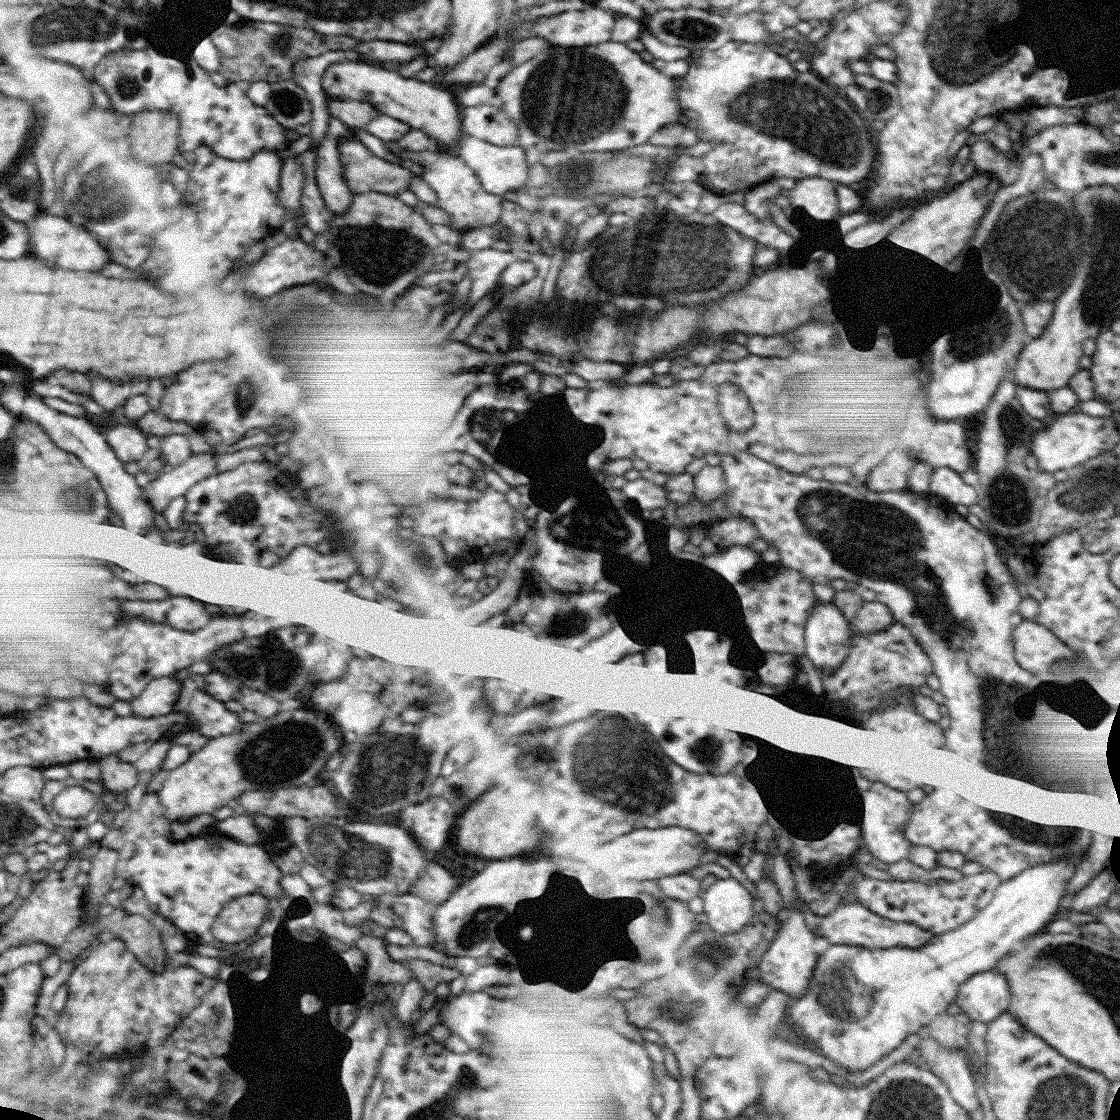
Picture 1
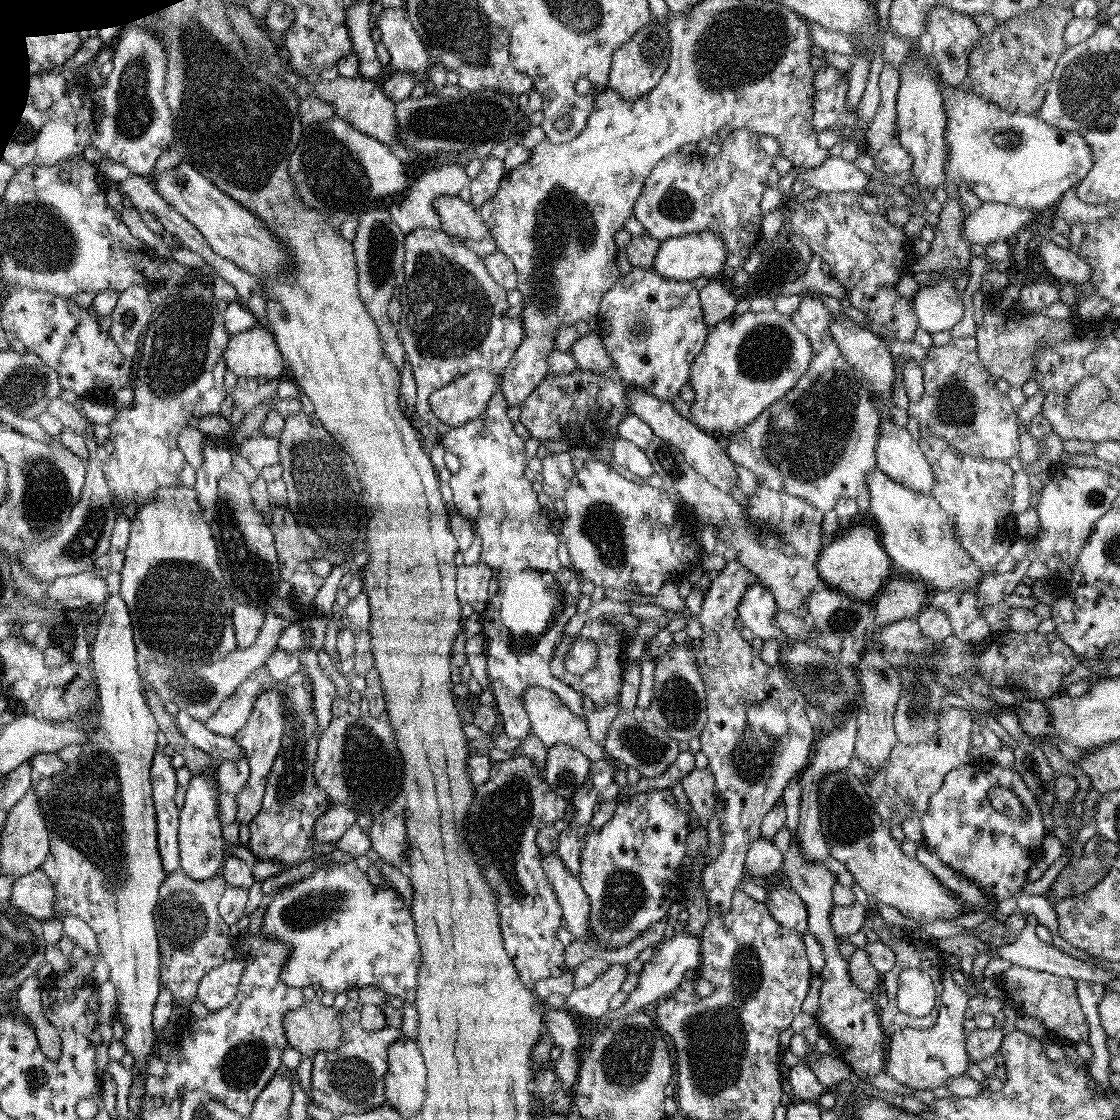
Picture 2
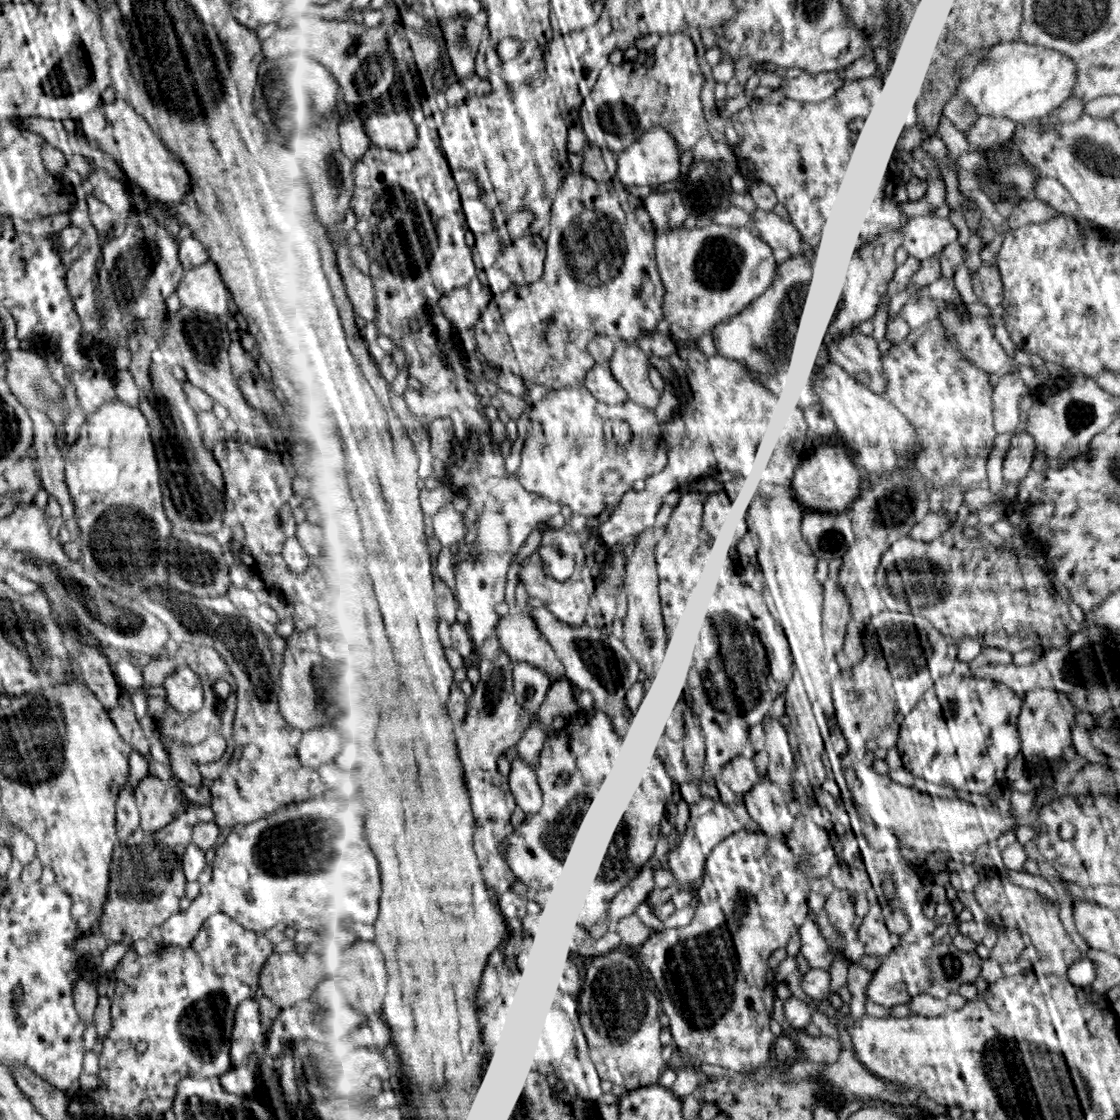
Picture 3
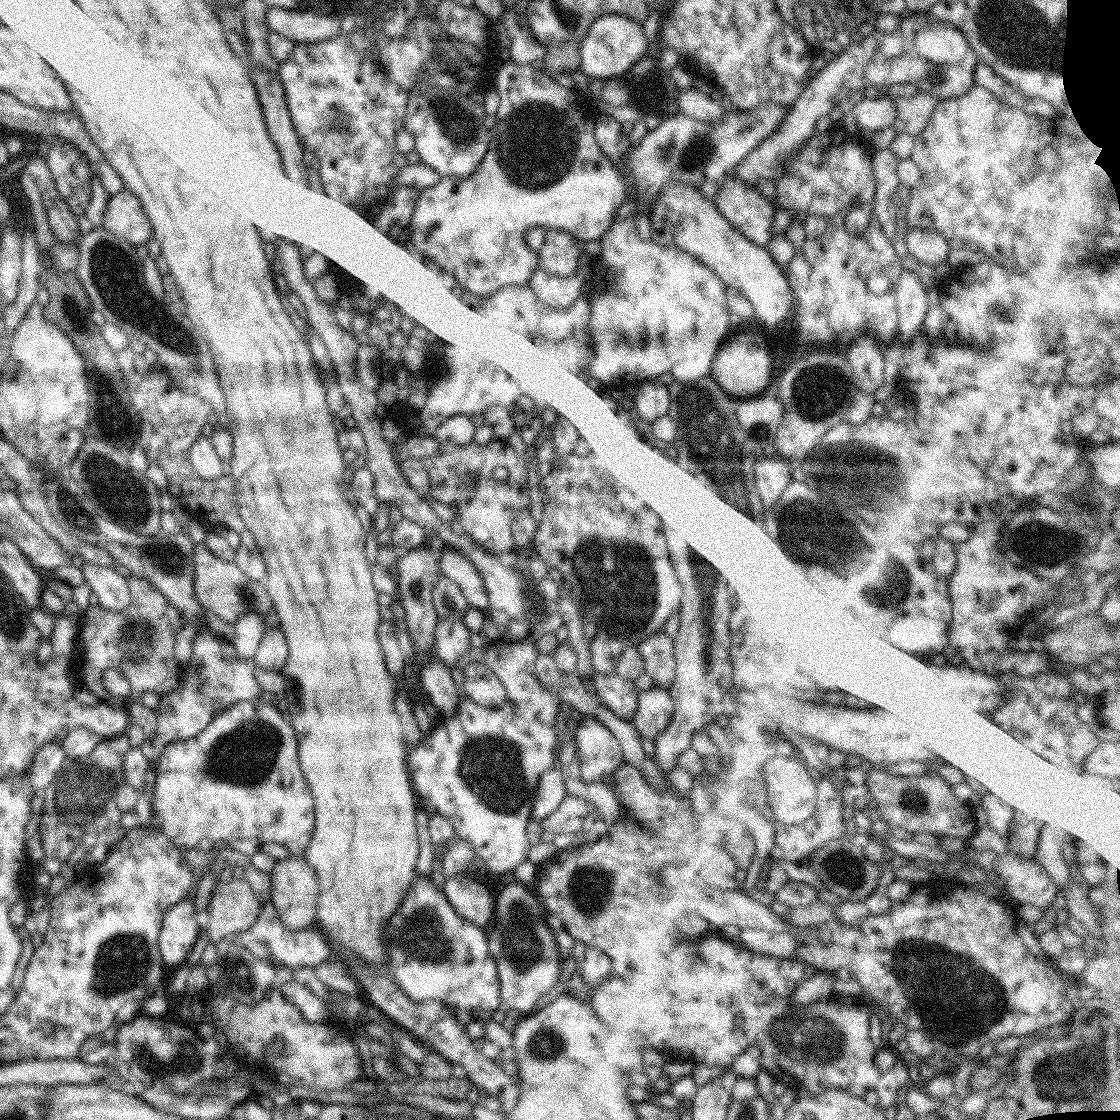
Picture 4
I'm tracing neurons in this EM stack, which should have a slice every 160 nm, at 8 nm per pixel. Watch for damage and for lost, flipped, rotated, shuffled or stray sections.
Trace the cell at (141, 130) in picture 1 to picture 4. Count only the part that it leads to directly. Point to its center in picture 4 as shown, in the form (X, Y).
(233, 908)

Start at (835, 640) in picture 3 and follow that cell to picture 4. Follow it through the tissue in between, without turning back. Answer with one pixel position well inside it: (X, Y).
(774, 474)

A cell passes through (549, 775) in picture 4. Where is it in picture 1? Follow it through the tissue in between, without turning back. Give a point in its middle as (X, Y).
(129, 444)

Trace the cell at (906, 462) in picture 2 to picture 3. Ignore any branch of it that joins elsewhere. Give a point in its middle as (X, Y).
(858, 354)

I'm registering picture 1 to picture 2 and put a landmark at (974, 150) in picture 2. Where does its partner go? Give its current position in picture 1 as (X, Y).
(874, 988)

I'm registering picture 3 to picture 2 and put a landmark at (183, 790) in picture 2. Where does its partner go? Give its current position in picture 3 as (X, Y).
(137, 730)

